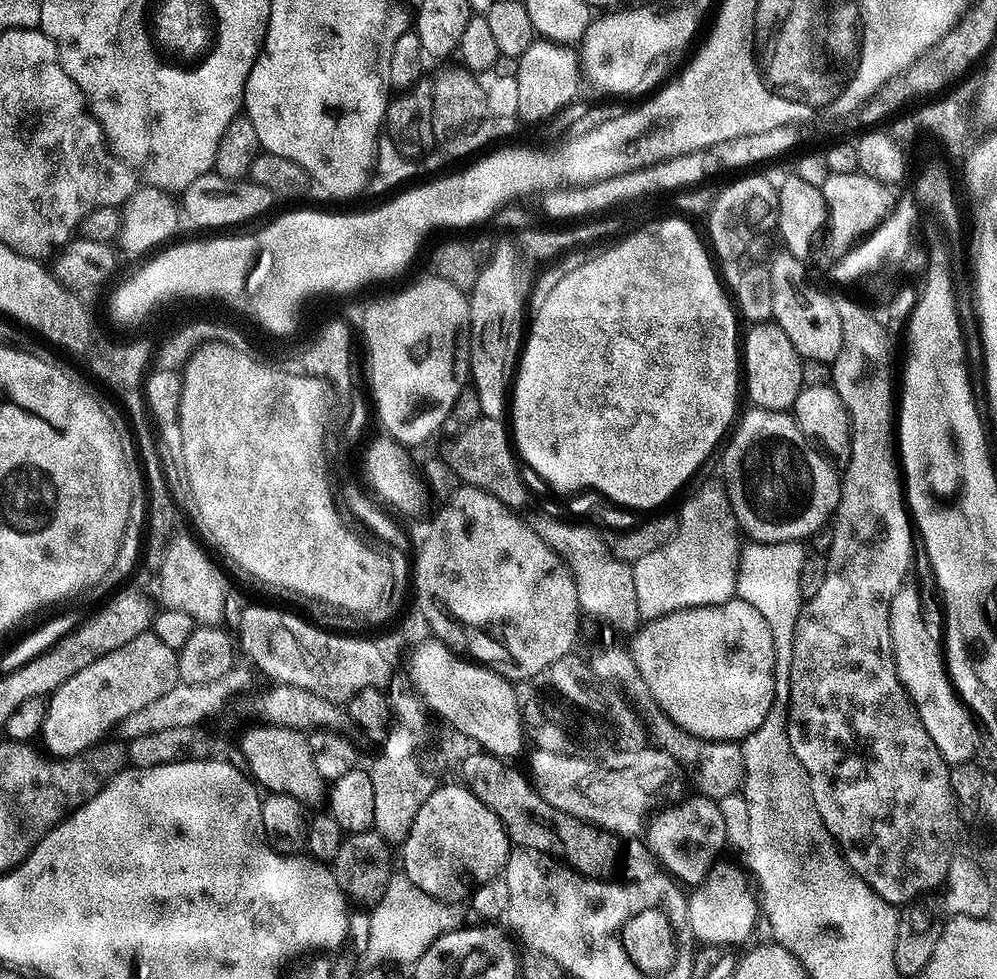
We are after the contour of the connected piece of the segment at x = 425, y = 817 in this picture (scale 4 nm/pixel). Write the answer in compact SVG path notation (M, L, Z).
M455 783L445 788L444 785L436 787L434 794L422 802L422 810L418 810L418 818L414 818L414 826L410 826L410 834L402 845L403 875L408 876L418 890L426 890L426 894L449 902L467 901L473 885L484 884L490 878L501 875L510 851L510 841L498 814L486 807L463 783Z

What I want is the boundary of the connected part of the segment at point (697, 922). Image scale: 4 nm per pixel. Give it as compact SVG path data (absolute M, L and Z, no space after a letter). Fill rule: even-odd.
M724 863L713 864L704 883L693 887L688 896L688 917L692 934L701 945L747 945L747 940L756 928L756 919L761 919L762 916L762 904L749 873L741 865L740 869L736 864Z

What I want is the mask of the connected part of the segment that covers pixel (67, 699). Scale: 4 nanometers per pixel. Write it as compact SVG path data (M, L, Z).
M150 630L138 634L138 638L126 642L126 646L118 646L118 650L110 650L110 654L98 658L98 662L90 662L90 666L78 670L74 678L62 682L62 686L47 697L42 741L53 757L82 756L101 743L112 727L122 725L130 714L162 698L179 683L177 649L166 646L166 642Z

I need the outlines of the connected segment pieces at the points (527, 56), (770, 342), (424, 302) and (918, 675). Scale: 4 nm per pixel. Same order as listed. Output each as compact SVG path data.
M537 39L518 57L520 69L515 76L518 82L518 110L516 116L528 124L551 121L557 112L577 99L576 91L582 81L582 65L577 49L549 40Z
M774 322L756 324L748 333L742 336L742 384L746 396L758 408L788 412L798 398L802 382L802 366L804 360L794 350L794 342L786 338L786 330Z
M439 278L432 280L420 280L417 284L412 284L409 288L404 288L401 292L396 292L393 296L388 296L385 300L376 300L364 312L364 348L368 351L368 360L372 363L372 400L374 405L374 416L380 419L380 424L385 433L393 440L405 445L420 444L423 440L428 440L447 420L453 415L456 407L456 400L460 397L462 385L456 377L456 343L460 340L460 331L469 327L468 323L468 296L461 289L456 288L450 282Z
M911 586L900 588L894 596L890 632L900 681L922 718L922 726L926 726L926 734L934 738L934 746L938 746L942 758L949 765L969 763L975 757L972 755L980 744L981 733L968 705L956 695L956 689L948 676L941 641L932 637L932 632L920 613L920 596Z

